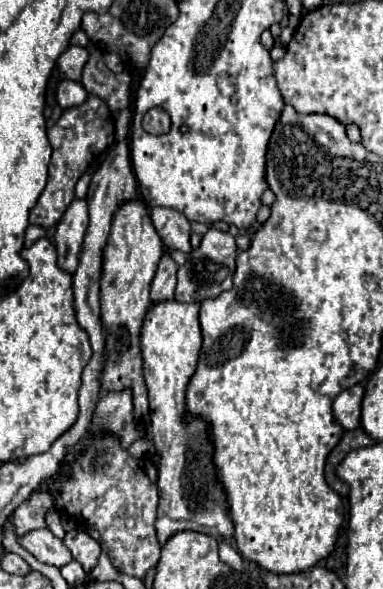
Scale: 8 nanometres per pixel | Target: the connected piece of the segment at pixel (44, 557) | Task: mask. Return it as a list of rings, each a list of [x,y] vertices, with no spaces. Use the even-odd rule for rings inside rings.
[[[48,528],[42,530],[30,530],[24,536],[16,536],[22,548],[26,548],[36,560],[52,566],[64,566],[72,560],[72,554],[68,554],[68,548],[60,538],[56,538]]]

